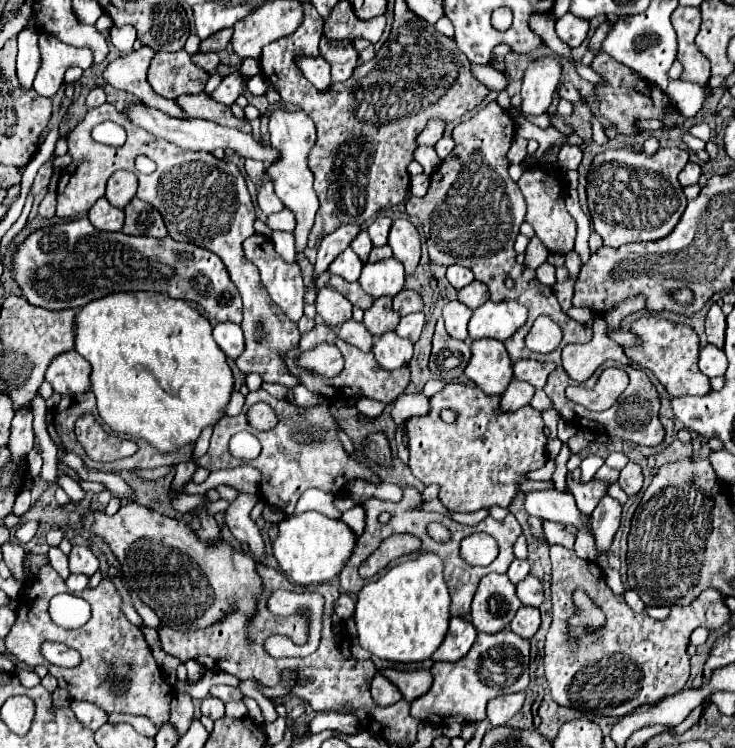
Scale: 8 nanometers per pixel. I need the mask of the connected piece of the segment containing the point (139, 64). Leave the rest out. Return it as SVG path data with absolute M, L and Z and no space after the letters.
M142 47L140 51L132 51L128 55L122 55L114 61L110 61L104 69L104 81L116 89L124 89L132 95L136 95L140 101L146 101L146 105L160 109L164 113L170 113L172 117L184 117L182 109L176 105L176 101L158 97L154 89L150 89L150 83L146 79L146 69L150 65L150 57L154 51L148 47Z

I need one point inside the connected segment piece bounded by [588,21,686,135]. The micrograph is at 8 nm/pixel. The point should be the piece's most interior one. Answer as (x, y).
(624, 98)

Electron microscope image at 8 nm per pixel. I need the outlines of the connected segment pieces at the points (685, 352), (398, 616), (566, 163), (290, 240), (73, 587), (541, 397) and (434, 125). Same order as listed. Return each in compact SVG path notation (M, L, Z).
M644 315L632 323L632 333L640 335L642 345L636 349L626 349L626 355L634 359L638 367L654 371L656 379L666 387L670 395L708 395L712 391L710 379L698 369L700 341L694 329L670 323L660 315Z
M434 553L392 567L358 593L354 623L360 647L388 661L412 663L430 659L448 631L450 595L442 579L442 561Z
M564 145L558 153L558 165L564 169L578 169L582 161L582 151L576 145Z
M274 231L272 233L272 241L276 247L276 253L286 261L286 263L296 263L296 243L294 243L294 235L286 233L286 231Z
M71 574L65 583L71 592L80 592L88 586L89 580L86 575Z
M540 389L540 391L536 391L534 393L536 397L530 401L530 405L534 407L534 409L538 409L538 411L546 411L546 409L554 409L554 405L552 405L552 401L548 399L548 395Z
M432 119L430 121L430 125L418 135L418 139L416 139L416 145L420 147L420 145L436 145L436 141L442 137L442 133L444 133L444 125L446 123L442 123L442 121L438 121L438 119Z

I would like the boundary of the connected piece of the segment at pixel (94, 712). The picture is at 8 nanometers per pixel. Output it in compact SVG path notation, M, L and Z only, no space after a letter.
M74 701L72 711L78 717L78 721L92 731L96 731L98 727L102 727L102 723L106 723L106 713L102 709L98 709L96 705L90 705L84 701Z

